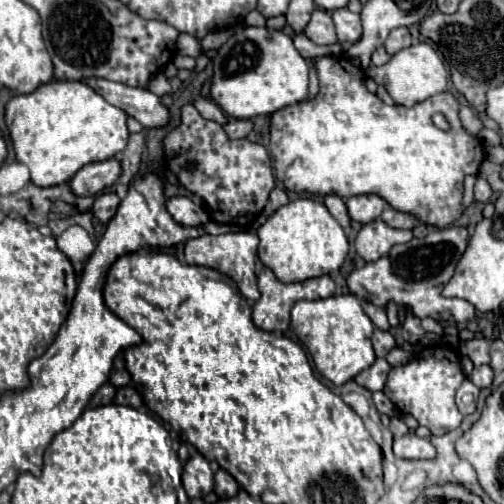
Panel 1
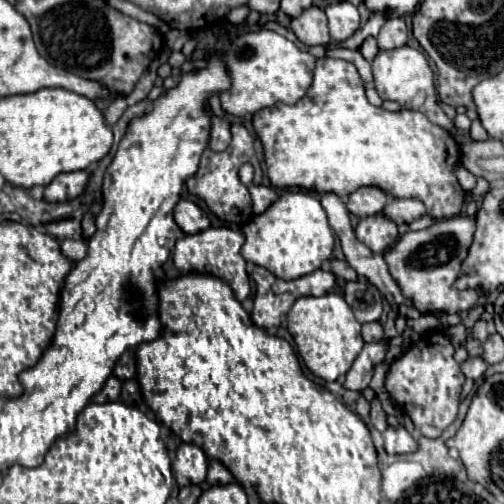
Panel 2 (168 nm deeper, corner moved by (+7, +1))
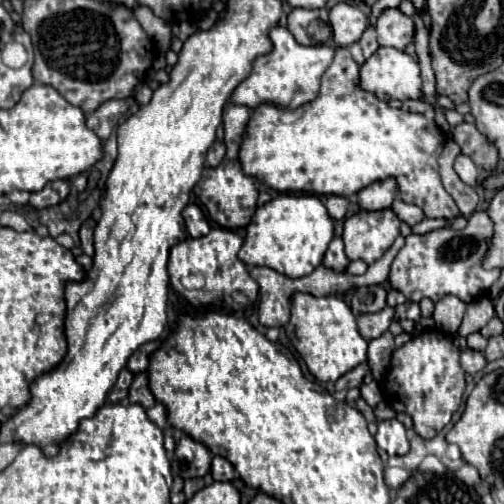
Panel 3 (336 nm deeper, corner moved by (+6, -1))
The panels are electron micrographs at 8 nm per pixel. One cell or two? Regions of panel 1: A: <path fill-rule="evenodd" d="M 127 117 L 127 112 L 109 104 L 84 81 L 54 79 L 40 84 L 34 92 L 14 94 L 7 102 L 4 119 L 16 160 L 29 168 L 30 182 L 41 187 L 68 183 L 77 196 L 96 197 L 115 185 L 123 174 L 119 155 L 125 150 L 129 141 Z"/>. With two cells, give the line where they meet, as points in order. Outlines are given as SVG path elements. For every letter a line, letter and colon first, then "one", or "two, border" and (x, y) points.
A: two, border (118, 156), (87, 163), (68, 183)

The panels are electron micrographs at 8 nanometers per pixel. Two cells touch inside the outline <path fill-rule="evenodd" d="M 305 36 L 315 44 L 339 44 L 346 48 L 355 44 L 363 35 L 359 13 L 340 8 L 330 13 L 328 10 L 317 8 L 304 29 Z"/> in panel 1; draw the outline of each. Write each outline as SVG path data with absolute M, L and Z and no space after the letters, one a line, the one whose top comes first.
M315 9L304 29L304 33L315 44L330 45L338 43L332 13L328 10Z
M347 8L332 11L338 44L346 48L355 44L363 35L361 17L359 13L350 12Z

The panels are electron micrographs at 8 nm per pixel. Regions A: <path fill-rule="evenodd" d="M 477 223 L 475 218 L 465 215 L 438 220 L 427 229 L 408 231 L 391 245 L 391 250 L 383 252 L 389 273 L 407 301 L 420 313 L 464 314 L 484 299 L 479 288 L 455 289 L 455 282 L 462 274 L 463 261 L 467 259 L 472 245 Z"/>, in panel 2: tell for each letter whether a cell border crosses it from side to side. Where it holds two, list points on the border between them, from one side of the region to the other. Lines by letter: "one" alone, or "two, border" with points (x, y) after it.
A: one

